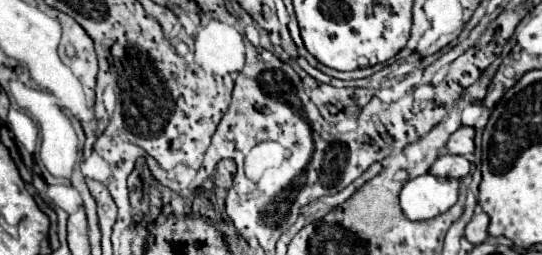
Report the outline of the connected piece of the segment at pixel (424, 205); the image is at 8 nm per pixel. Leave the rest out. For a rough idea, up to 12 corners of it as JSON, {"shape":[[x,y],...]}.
{"shape":[[423,174],[405,182],[409,220],[431,220],[457,202],[459,180]]}

